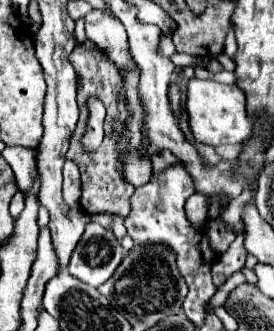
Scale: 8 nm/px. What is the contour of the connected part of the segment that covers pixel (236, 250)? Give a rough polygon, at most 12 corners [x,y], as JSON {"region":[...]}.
{"region":[[243,235],[233,241],[221,259],[213,263],[215,287],[239,271],[239,255],[245,255]]}

